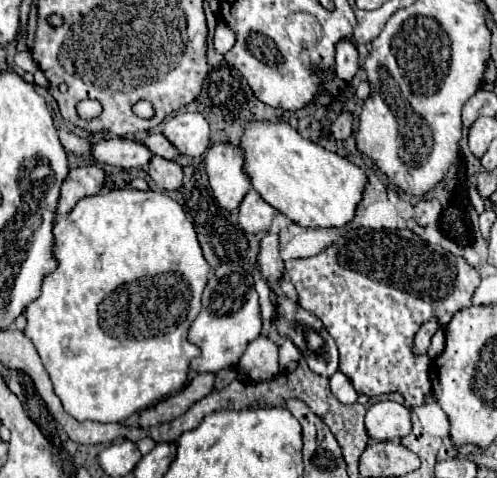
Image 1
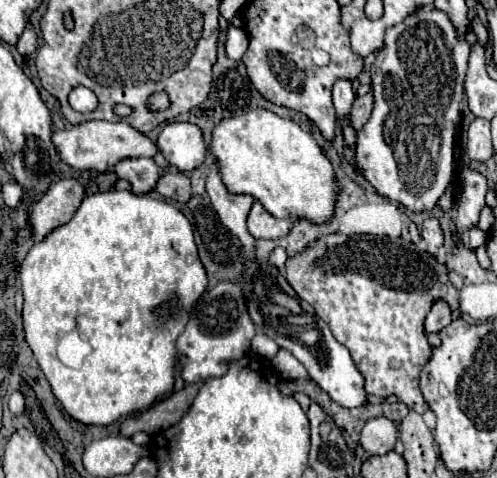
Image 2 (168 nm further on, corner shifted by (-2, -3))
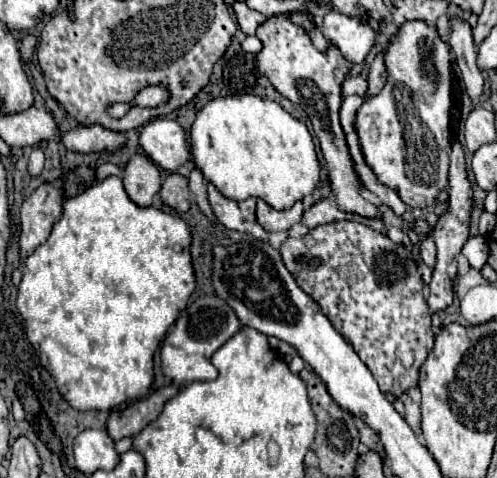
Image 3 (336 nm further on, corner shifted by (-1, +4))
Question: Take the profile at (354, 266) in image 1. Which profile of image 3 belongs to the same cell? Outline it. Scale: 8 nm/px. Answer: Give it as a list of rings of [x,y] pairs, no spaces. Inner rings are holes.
[[[333,222],[309,230],[301,238],[289,238],[281,246],[281,256],[287,270],[303,292],[307,292],[331,320],[333,328],[355,348],[359,358],[367,364],[381,392],[401,396],[417,386],[417,374],[433,348],[431,314],[425,300],[425,284],[417,270],[417,260],[403,246],[395,244],[381,232],[371,230],[359,222]]]

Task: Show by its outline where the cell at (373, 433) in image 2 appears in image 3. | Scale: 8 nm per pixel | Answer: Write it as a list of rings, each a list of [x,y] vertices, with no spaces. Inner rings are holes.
[[[361,424],[359,428],[359,434],[361,434],[361,442],[369,446],[369,450],[375,450],[379,454],[383,454],[383,444],[379,444],[379,436],[373,428],[369,428],[367,424]]]

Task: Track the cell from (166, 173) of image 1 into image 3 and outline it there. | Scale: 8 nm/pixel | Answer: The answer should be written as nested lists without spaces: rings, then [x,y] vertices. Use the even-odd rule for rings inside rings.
[[[169,174],[159,190],[163,202],[179,212],[187,212],[191,206],[191,190],[189,182],[181,174]]]

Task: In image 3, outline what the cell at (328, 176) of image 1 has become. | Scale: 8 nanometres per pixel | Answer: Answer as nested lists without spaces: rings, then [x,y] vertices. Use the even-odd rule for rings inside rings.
[[[251,94],[245,96],[227,96],[211,100],[195,118],[191,126],[191,148],[193,162],[211,180],[217,190],[231,200],[245,200],[249,196],[265,200],[275,210],[287,210],[295,202],[313,194],[319,186],[321,166],[317,160],[317,150],[313,144],[313,136],[307,126],[295,120],[289,112],[285,112],[277,102],[257,98]]]

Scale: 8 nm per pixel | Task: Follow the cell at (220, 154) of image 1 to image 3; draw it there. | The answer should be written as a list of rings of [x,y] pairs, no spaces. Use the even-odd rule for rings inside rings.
[[[211,182],[207,186],[207,190],[209,190],[209,204],[211,204],[217,220],[225,228],[253,234],[257,240],[263,240],[263,242],[269,240],[269,234],[255,222],[257,198],[247,198],[247,200],[241,200],[241,202],[229,200]]]

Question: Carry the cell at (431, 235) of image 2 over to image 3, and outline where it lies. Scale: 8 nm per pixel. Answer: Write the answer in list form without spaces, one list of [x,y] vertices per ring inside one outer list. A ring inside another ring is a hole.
[[[427,236],[423,242],[421,242],[421,260],[427,264],[427,266],[435,266],[435,242],[431,240],[431,236]]]

